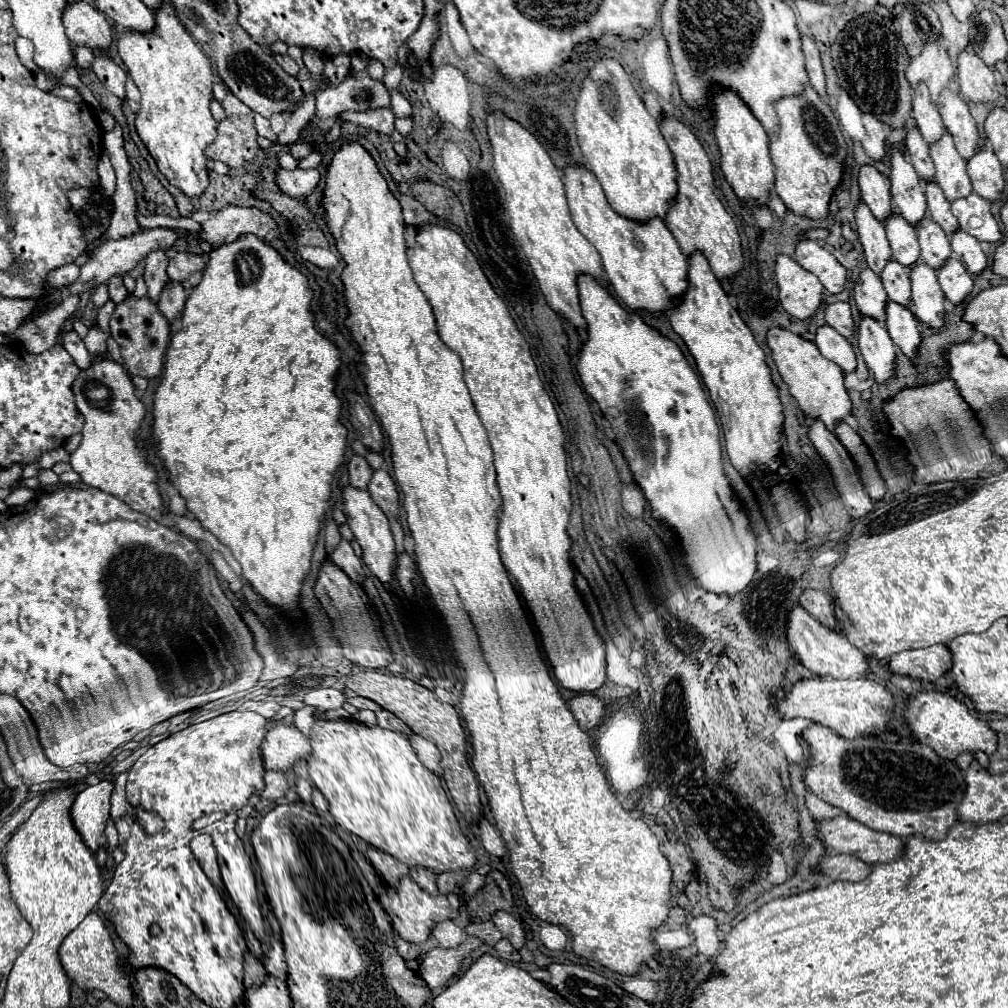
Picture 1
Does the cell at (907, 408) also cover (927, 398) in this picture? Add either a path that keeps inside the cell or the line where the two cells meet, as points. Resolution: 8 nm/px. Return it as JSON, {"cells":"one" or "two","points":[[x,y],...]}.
{"cells":"one","points":[[908,401]]}

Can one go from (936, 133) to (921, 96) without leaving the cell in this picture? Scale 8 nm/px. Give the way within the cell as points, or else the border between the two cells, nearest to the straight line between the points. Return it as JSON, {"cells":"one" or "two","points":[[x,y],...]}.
{"cells":"one","points":[[931,115]]}

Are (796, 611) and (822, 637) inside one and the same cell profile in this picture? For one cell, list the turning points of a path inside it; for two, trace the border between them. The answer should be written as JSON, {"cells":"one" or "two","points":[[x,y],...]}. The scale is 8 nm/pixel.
{"cells":"one","points":[[814,627]]}

